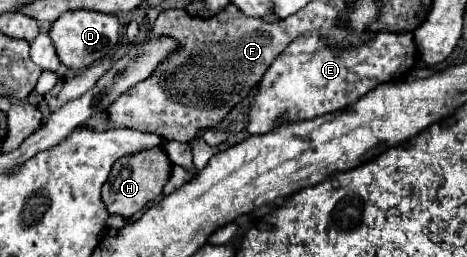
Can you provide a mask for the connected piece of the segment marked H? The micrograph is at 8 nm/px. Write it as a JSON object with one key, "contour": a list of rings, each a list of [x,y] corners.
{"contour":[[[161,147],[141,151],[135,155],[125,155],[111,169],[107,183],[103,183],[101,199],[111,215],[121,215],[125,219],[131,219],[135,213],[139,213],[145,205],[149,205],[151,201],[155,201],[161,195],[161,189],[167,183],[169,173],[171,173],[171,161],[167,159],[167,155]]]}

